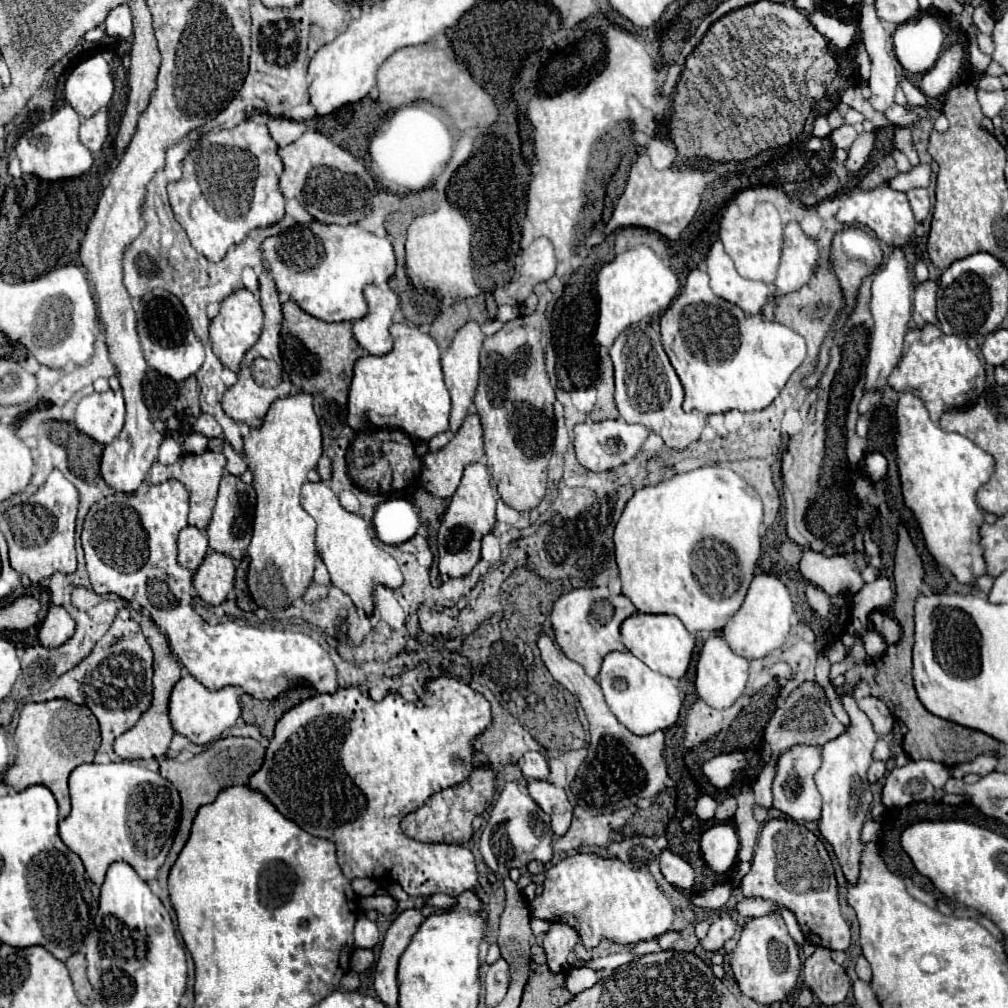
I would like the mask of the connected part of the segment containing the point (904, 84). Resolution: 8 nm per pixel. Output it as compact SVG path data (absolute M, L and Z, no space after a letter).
M901 80L900 85L909 105L925 106L927 104L928 99L926 98L925 94L923 94L921 90L914 86L910 81Z

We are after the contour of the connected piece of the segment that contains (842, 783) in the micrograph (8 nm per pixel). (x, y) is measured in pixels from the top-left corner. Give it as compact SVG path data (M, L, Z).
M843 702L843 706L851 722L841 736L823 744L823 764L815 774L815 784L823 798L823 814L819 820L819 830L823 838L833 846L835 856L841 862L841 868L845 872L845 878L849 882L857 882L859 858L861 858L861 846L863 846L859 834L871 810L871 790L867 782L867 768L873 762L871 754L879 736L875 734L873 724L865 716L865 712L859 710L857 702Z

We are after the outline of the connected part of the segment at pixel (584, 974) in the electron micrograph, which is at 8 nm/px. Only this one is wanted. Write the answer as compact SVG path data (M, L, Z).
M571 968L565 976L565 988L571 994L579 994L597 982L597 972L591 968Z

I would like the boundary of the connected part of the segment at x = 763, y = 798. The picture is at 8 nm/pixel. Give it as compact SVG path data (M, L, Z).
M769 762L769 764L761 770L761 774L759 774L759 778L757 778L755 786L753 786L755 802L757 802L759 806L767 809L771 808L773 805L771 789L773 778L775 778L775 764L771 764L771 762Z

